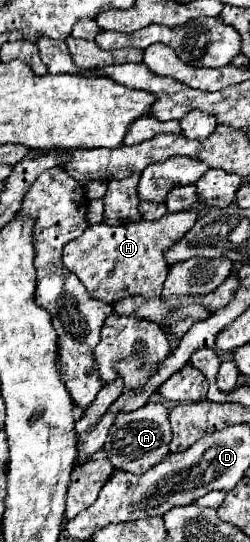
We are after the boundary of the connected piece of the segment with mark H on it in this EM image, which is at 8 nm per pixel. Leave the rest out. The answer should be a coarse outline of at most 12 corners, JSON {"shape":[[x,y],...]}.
{"shape":[[196,211],[90,225],[64,265],[94,299],[162,293]]}

